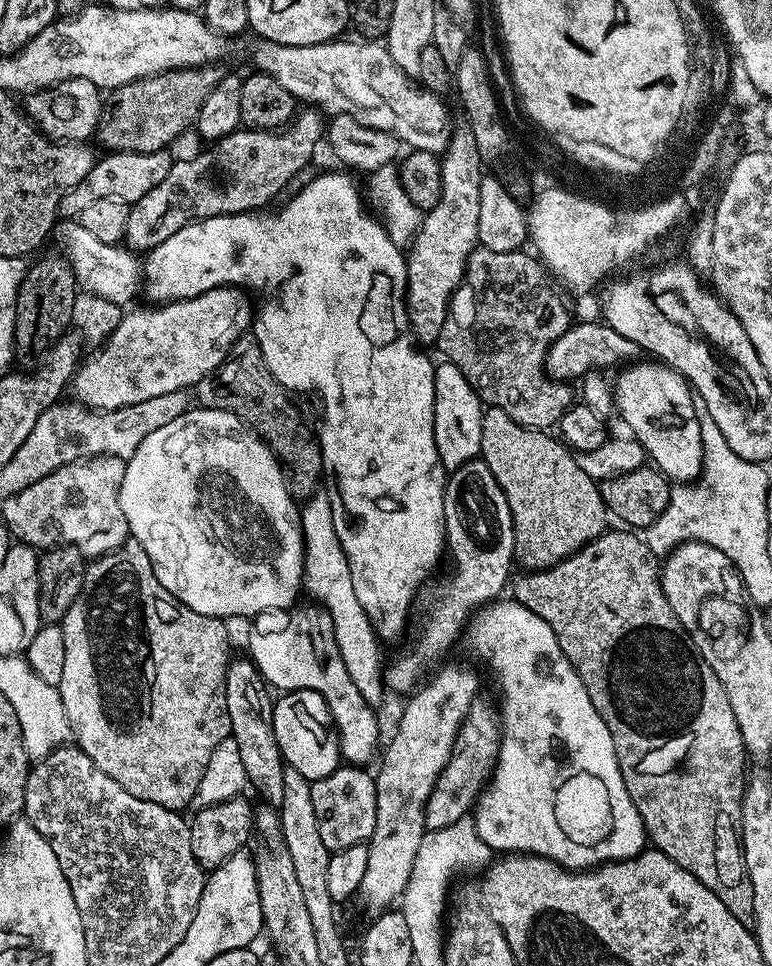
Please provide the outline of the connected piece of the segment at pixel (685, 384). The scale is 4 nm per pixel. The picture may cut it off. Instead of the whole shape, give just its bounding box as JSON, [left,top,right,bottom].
[614,360,704,482]

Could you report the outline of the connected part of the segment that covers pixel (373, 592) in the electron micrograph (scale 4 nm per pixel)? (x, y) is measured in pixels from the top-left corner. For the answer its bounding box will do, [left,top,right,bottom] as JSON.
[142,172,446,641]

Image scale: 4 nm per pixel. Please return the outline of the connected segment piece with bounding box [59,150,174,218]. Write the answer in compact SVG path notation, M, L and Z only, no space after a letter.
M165 150L150 154L108 152L104 156L101 155L90 170L90 174L86 174L86 178L78 182L78 186L74 186L64 195L59 215L64 218L78 218L82 210L86 210L90 202L98 202L98 198L122 198L129 206L135 204L137 200L150 194L150 190L154 190L154 186L158 186L158 182L162 182L166 174L170 174L174 163L174 156L170 153L171 151Z

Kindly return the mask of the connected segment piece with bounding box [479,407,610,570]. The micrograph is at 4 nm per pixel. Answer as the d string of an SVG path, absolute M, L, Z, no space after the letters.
M484 408L479 459L490 466L490 474L498 478L498 486L502 486L506 494L516 539L515 559L524 570L552 568L566 557L574 555L584 544L598 538L609 527L610 513L604 504L599 483L592 480L582 466L578 466L576 456L555 435L548 435L552 434L514 422L506 410Z

